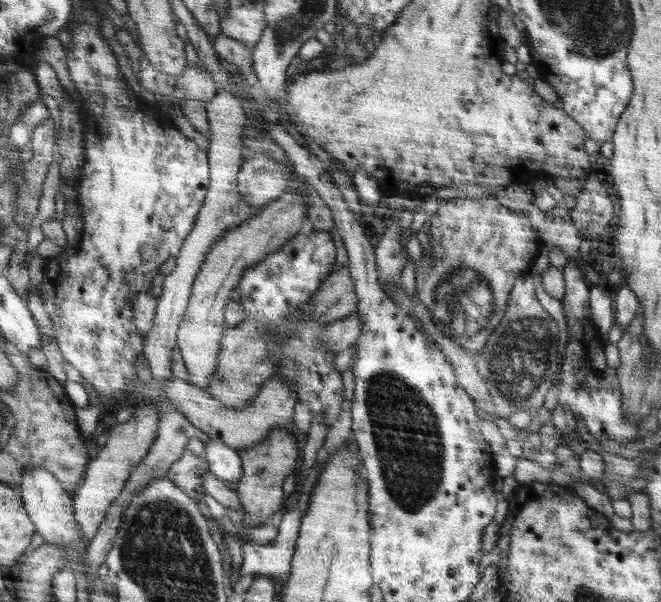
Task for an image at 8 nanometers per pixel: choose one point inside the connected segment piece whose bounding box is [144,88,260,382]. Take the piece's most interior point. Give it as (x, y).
(224, 209)

